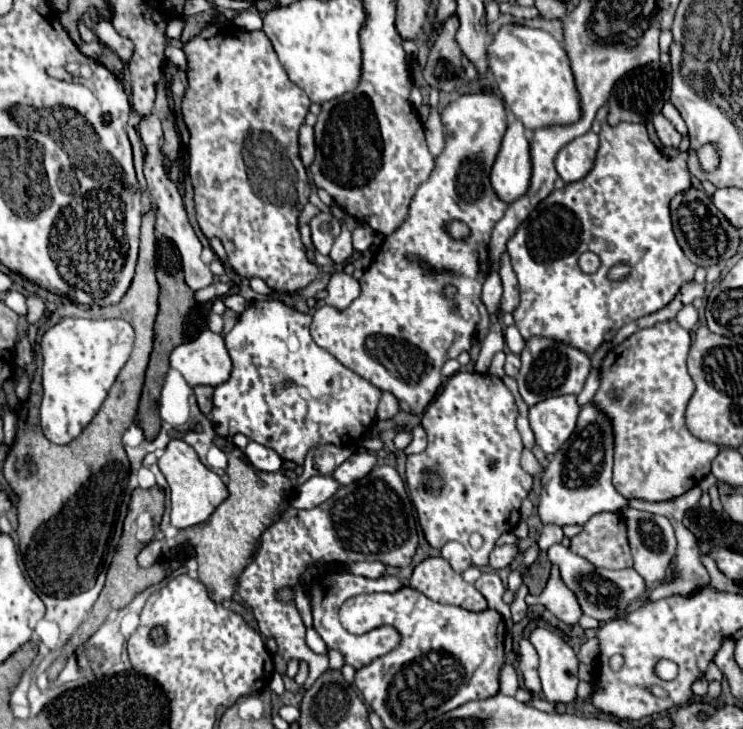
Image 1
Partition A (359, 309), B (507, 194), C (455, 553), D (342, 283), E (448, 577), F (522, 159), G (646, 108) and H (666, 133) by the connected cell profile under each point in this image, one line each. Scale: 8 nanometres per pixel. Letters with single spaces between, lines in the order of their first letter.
A
B F
C
D
E
G
H

